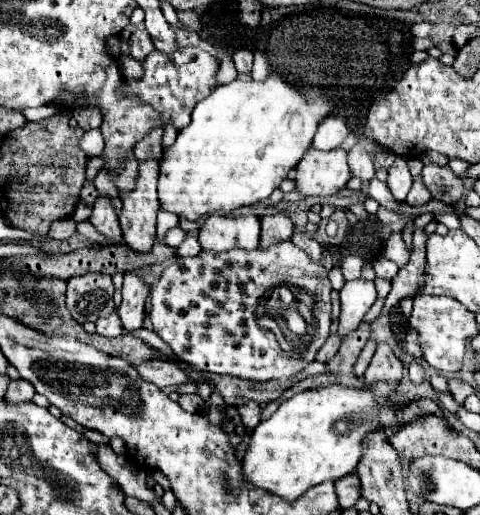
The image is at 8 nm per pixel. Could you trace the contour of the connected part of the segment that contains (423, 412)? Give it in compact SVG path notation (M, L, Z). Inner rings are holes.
M431 399L413 401L413 403L409 403L409 405L403 409L403 421L405 421L405 423L411 423L411 421L415 421L415 419L423 419L423 417L429 417L429 415L441 417L441 419L449 425L445 413L443 413L443 411L437 407L437 403L431 401Z

